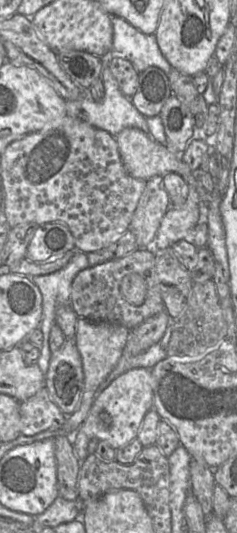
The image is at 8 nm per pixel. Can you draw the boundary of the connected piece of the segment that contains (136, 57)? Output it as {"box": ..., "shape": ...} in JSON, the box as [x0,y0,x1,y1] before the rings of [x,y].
{"box":[101,16,172,75],"shape":[[[111,16],[113,43],[109,52],[101,58],[102,67],[108,67],[113,58],[130,61],[138,73],[149,67],[158,67],[167,75],[172,66],[158,46],[155,34],[147,35],[125,19]]]}

